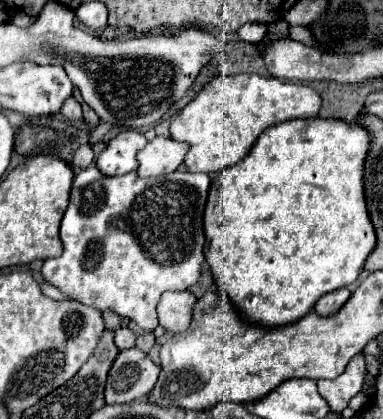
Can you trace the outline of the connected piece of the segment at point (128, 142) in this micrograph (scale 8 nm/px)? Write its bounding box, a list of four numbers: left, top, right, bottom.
[96,130,146,176]

